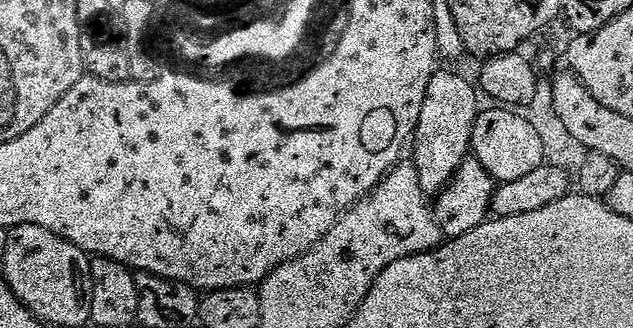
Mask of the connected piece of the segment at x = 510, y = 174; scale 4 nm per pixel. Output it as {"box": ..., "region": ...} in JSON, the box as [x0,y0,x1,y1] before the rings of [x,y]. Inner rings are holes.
{"box":[471,108,545,183],"region":[[[492,108],[481,109],[476,115],[474,132],[472,133],[471,153],[482,160],[482,168],[490,172],[497,183],[519,180],[522,176],[530,176],[534,168],[545,165],[541,137],[533,125],[522,120],[515,109]]]}

